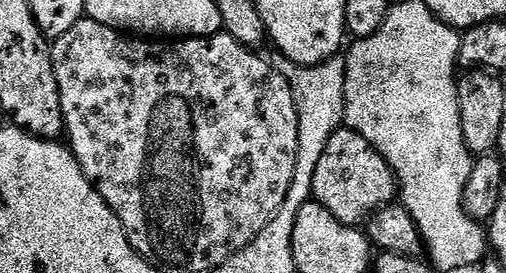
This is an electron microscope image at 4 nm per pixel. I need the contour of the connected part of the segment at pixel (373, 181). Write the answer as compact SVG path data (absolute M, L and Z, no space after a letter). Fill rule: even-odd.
M341 127L336 130L322 153L321 162L310 177L310 189L315 200L332 212L340 223L355 227L363 226L398 197L397 177L388 165L388 160L372 145L368 153L364 149L365 143L360 143L361 140L356 139L354 129ZM334 153L338 155L336 159L332 159ZM334 167L336 171L332 171Z

